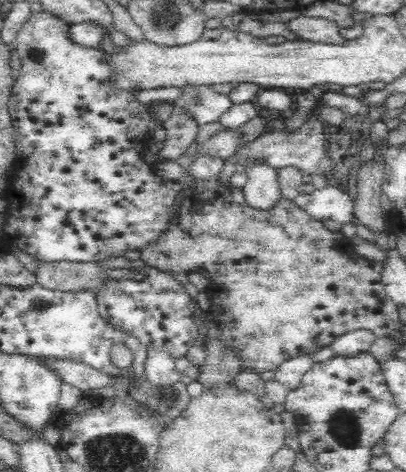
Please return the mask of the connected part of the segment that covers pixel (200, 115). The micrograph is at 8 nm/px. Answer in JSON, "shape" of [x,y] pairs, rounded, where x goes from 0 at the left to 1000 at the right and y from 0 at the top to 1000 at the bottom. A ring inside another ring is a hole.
{"shape":[[[458,182],[448,199],[421,220],[426,227],[451,227],[485,252],[490,265],[539,256],[554,235],[571,227],[564,201],[527,193],[522,182]]]}

